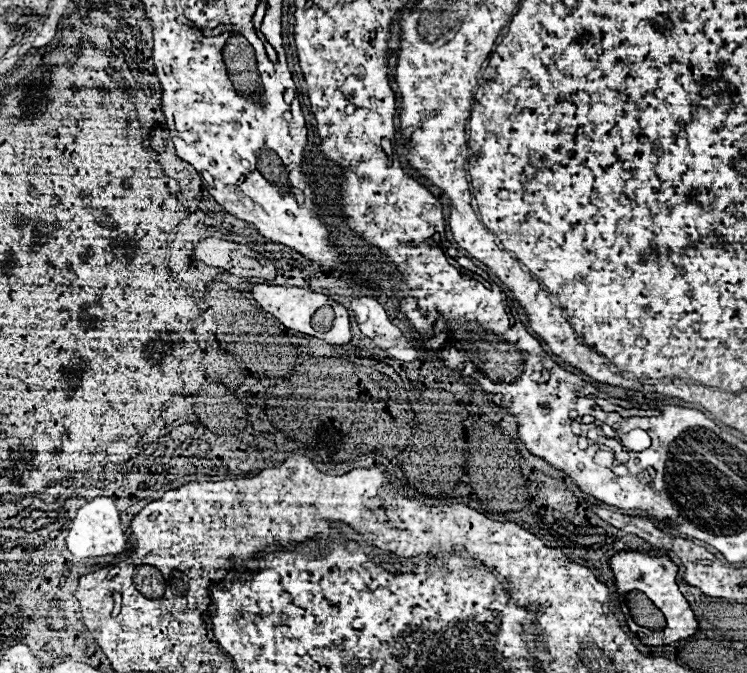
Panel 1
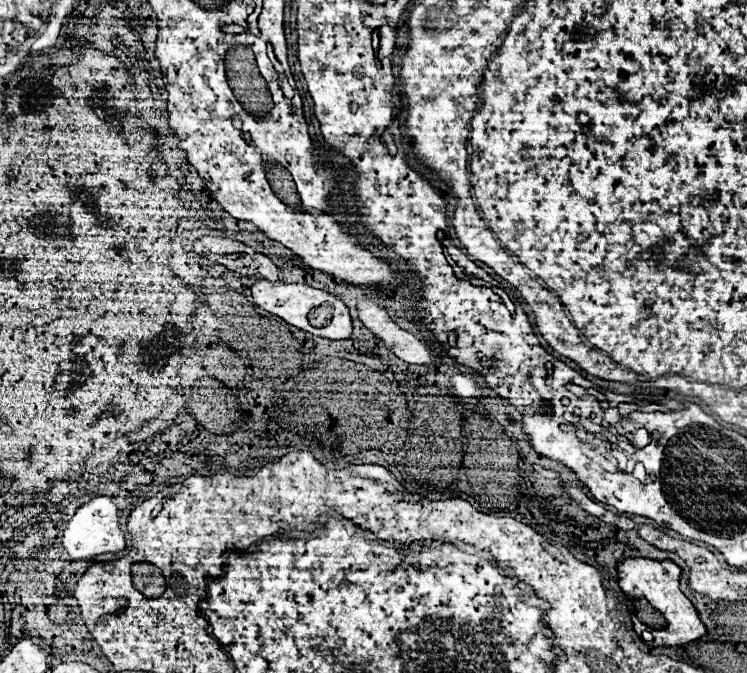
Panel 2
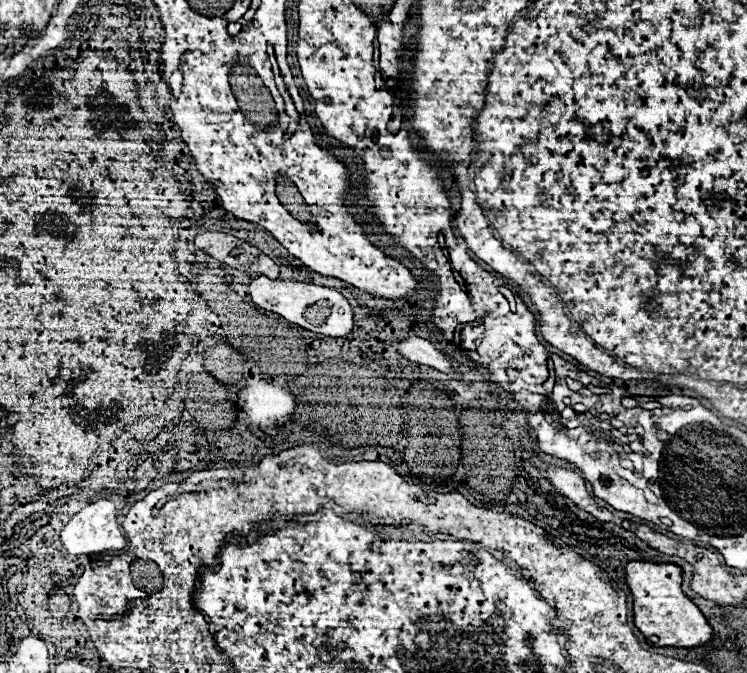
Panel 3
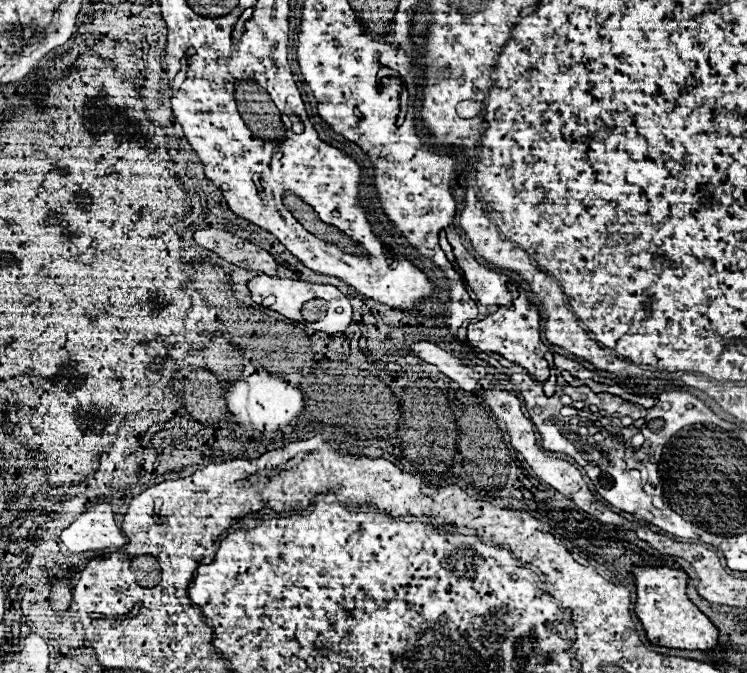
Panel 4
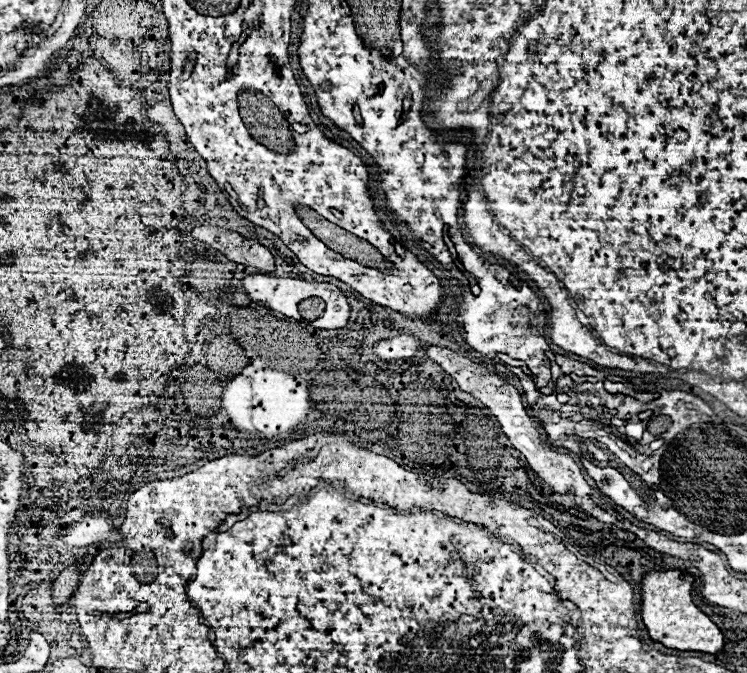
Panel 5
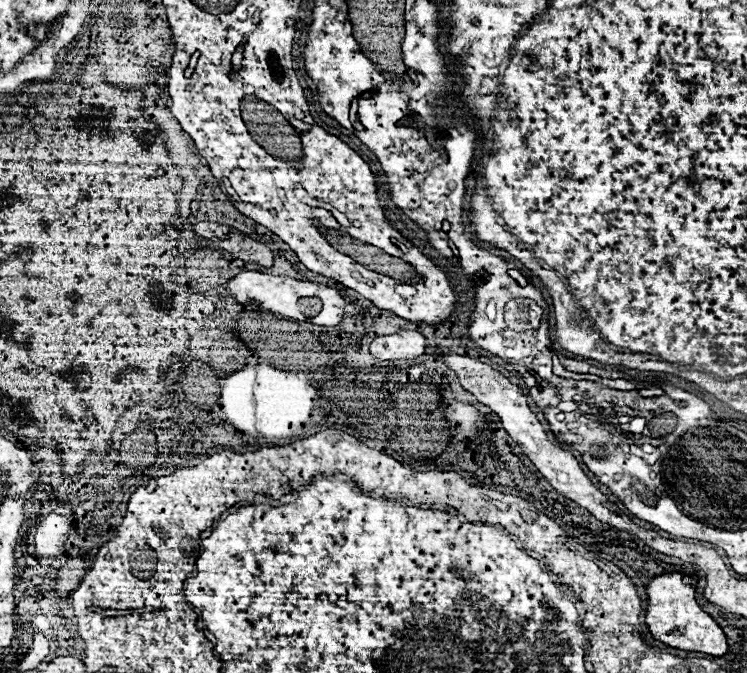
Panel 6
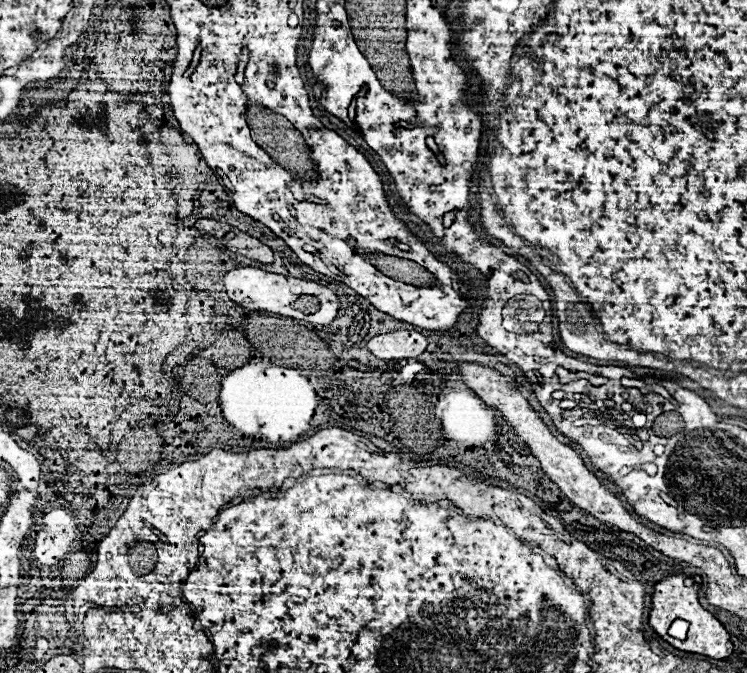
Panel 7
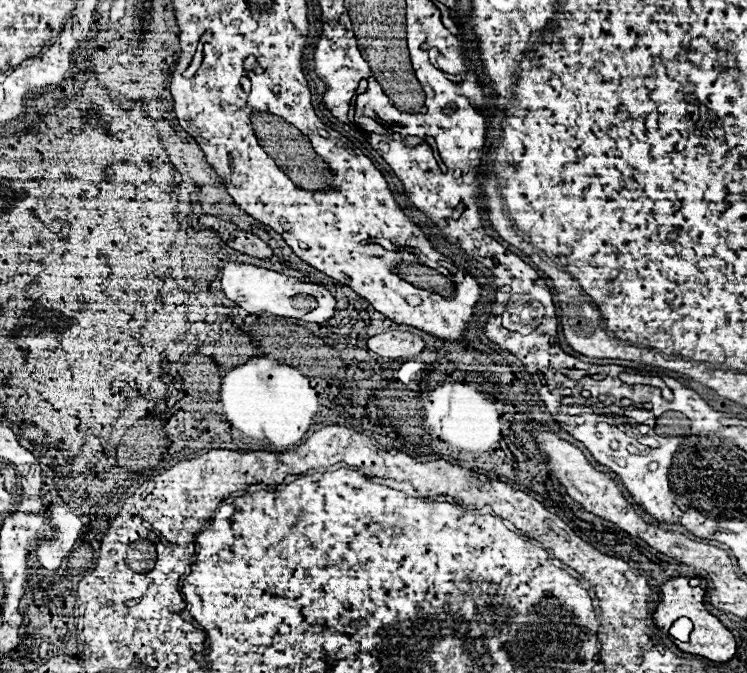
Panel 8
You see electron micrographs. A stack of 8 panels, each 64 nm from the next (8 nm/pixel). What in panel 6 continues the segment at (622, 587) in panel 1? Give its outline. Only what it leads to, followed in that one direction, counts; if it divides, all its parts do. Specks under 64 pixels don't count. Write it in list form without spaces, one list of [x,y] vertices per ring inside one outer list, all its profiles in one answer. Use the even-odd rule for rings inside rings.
[[[664,574],[656,576],[648,584],[648,612],[646,612],[646,624],[656,640],[662,640],[664,644],[686,650],[686,652],[704,652],[710,656],[724,656],[728,652],[728,642],[726,634],[722,628],[712,620],[710,614],[706,614],[696,598],[694,586],[688,586],[682,582],[682,574]],[[674,628],[684,628],[682,634],[672,634]],[[718,644],[718,646],[716,646]]]

